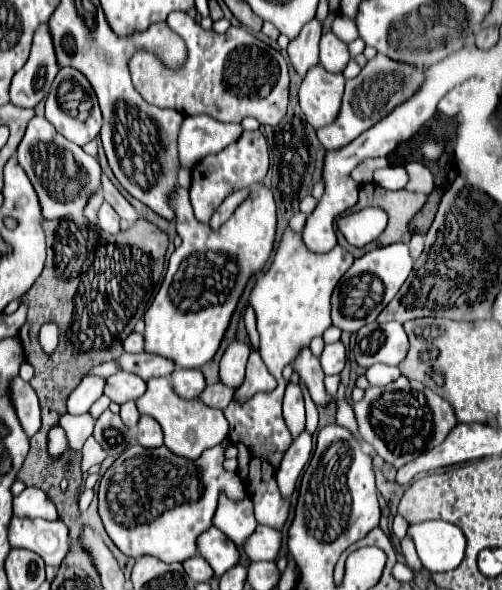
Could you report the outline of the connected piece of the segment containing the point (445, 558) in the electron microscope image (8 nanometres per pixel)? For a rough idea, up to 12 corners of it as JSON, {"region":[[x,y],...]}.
{"region":[[442,520],[409,526],[422,565],[452,571],[466,537]]}

